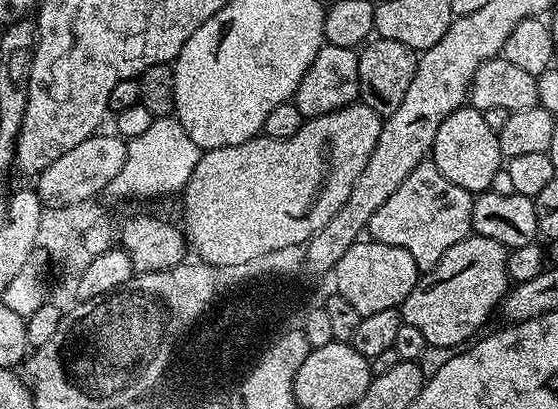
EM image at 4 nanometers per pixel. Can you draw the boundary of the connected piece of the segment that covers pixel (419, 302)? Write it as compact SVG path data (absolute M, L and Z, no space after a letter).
M480 234L453 244L433 269L420 273L419 283L409 296L405 296L401 307L403 324L417 328L431 348L459 348L470 343L484 329L482 326L490 320L491 313L500 309L503 297L507 295L508 253L508 247Z

